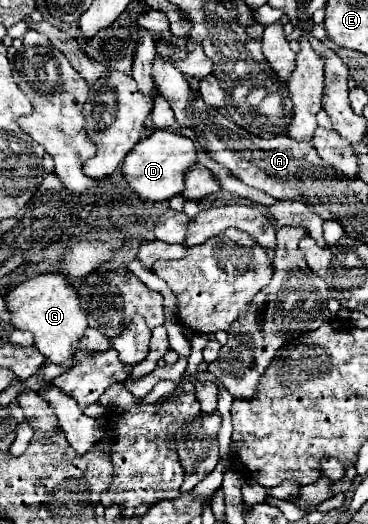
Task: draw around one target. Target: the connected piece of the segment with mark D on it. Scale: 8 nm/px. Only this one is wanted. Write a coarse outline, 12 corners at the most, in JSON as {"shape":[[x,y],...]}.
{"shape":[[156,129],[126,155],[138,201],[168,201],[196,163],[194,141]]}

